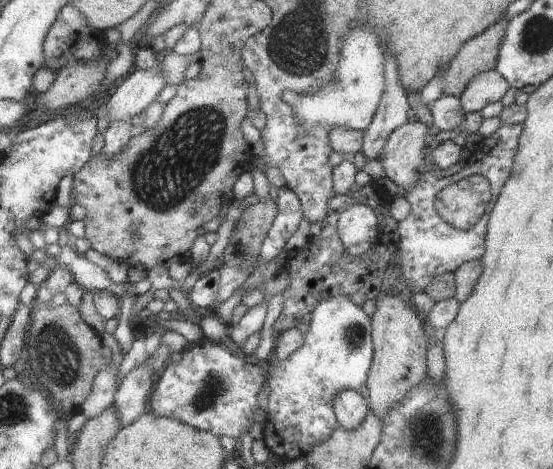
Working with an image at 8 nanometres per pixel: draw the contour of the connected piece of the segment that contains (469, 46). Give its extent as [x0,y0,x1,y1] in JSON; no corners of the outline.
[440,19,509,97]

